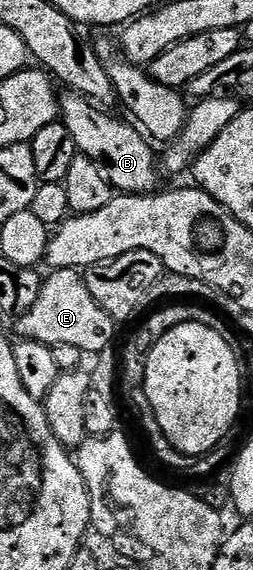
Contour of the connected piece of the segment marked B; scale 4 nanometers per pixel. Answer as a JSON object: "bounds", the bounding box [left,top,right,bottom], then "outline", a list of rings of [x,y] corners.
{"bounds":[59,91,161,194],"outline":[[[70,91],[60,96],[59,111],[63,124],[69,127],[69,135],[73,135],[76,150],[93,163],[97,163],[112,190],[120,194],[154,193],[160,188],[161,169],[157,164],[157,153],[151,150],[152,142],[134,124],[126,125],[125,122],[102,113],[107,111]]]}

